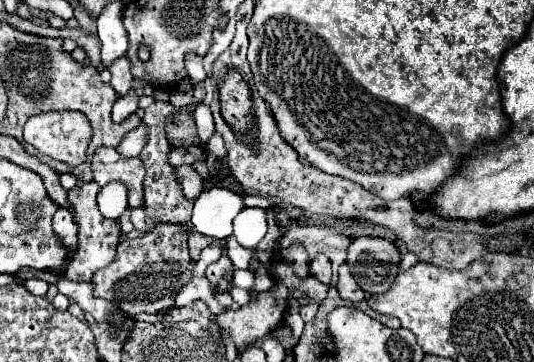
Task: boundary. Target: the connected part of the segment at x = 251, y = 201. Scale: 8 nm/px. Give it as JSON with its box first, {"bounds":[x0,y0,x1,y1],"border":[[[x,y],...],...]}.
{"bounds":[244,195,276,209],"border":[[[246,195],[244,201],[246,201],[246,207],[262,207],[262,209],[274,209],[276,207],[276,203],[268,201],[268,199],[260,197],[260,195],[254,195],[254,197],[248,197]]]}

